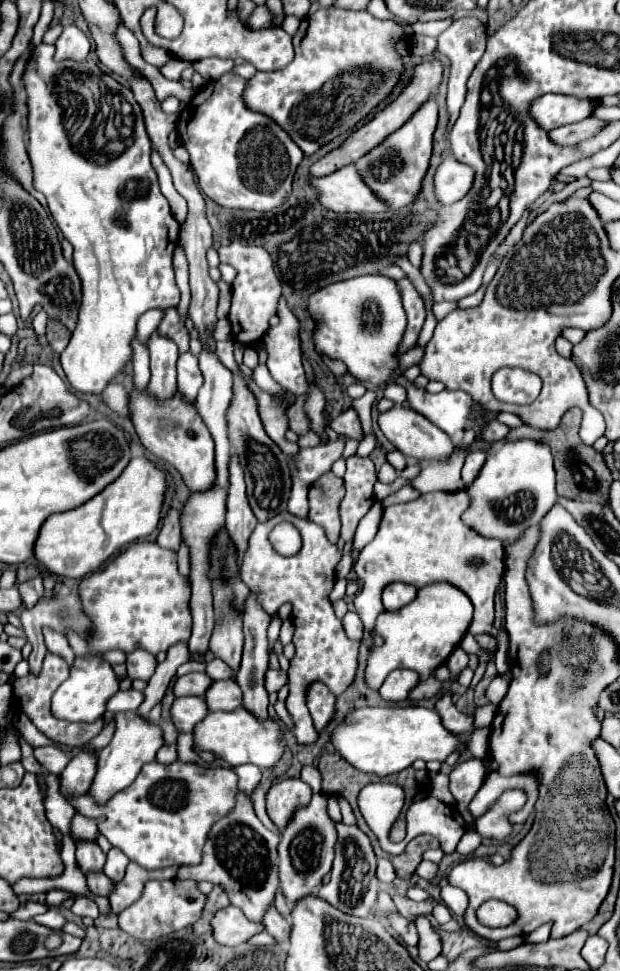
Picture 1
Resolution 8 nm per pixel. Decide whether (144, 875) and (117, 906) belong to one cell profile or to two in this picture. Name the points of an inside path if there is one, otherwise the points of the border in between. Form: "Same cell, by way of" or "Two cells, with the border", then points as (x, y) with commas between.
Same cell, by way of (135, 889)

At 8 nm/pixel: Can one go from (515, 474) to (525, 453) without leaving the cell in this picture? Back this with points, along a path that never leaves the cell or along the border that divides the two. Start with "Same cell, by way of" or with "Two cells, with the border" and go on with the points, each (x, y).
Same cell, by way of (525, 464)

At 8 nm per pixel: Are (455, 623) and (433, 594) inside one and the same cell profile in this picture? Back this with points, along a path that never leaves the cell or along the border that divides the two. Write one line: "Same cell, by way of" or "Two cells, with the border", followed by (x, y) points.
Same cell, by way of (453, 602)

